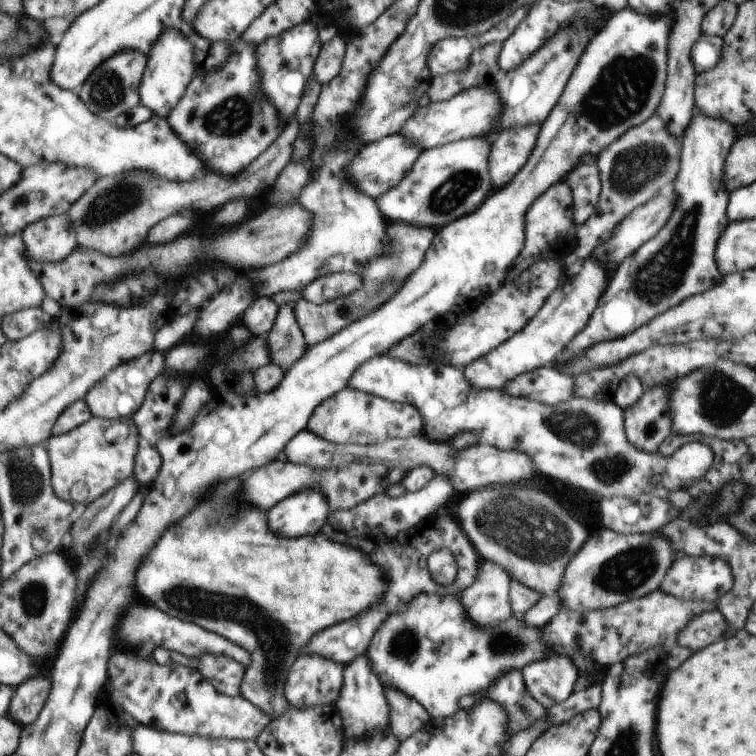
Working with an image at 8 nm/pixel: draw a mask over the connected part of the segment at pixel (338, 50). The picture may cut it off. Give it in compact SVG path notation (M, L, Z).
M341 34L325 42L324 50L318 56L317 68L314 71L314 80L320 86L332 83L341 74L347 48L348 44Z

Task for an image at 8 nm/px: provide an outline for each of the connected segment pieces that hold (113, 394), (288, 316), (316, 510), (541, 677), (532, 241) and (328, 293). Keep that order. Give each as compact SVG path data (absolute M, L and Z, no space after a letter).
M156 350L150 352L149 355L142 356L142 358L126 362L120 368L116 368L114 372L110 372L101 383L98 383L89 392L86 398L94 416L115 421L134 418L135 414L144 406L144 401L154 380L165 374L166 358L167 356Z
M294 302L279 307L274 326L266 336L273 354L272 363L284 372L306 352L308 346L294 316Z
M306 488L306 492L296 492L268 511L270 528L288 538L310 536L321 532L331 510L325 493Z
M551 654L521 669L528 692L545 709L564 703L576 689L580 670L567 656Z
M564 180L564 182L558 182L558 184L550 186L550 188L528 208L528 212L526 213L526 244L524 244L522 254L516 258L516 266L514 266L514 270L512 270L512 276L518 276L522 270L526 270L537 260L550 258L550 254L558 260L573 251L573 245L577 240L576 224L573 218L574 198L570 186L566 186L566 184L567 182Z
M336 272L314 279L301 294L304 299L320 305L352 294L363 286L364 281L358 273Z

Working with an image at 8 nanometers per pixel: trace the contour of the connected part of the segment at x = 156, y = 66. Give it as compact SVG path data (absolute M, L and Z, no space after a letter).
M170 28L162 36L162 42L158 44L158 48L154 48L154 52L150 54L148 68L140 86L142 104L150 106L160 116L170 116L170 112L174 112L178 108L178 102L182 102L182 98L186 96L193 77L194 50L192 50L190 38L182 30Z

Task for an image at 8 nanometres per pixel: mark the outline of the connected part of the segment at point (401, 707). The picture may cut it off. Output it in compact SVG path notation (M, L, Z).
M385 688L385 692L391 709L391 731L401 742L412 739L430 722L430 712L419 701L396 688Z

